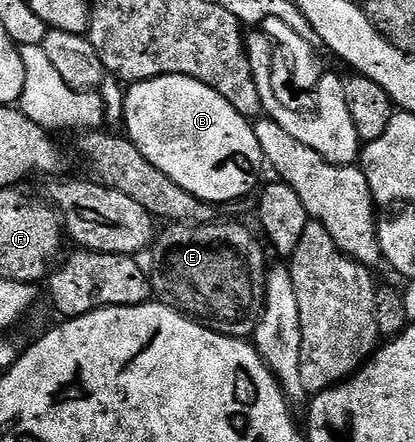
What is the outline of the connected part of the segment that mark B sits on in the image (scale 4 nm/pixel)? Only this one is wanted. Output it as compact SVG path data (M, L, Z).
M159 76L138 80L129 88L132 89L124 96L124 124L128 127L126 135L151 164L166 174L166 178L178 182L182 190L213 206L240 200L257 191L261 183L260 171L265 171L266 161L262 146L258 146L255 127L249 117L238 114L238 110L234 110L234 106L230 106L230 102L226 102L218 90L189 76Z

